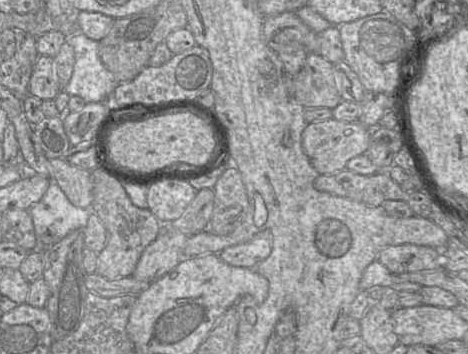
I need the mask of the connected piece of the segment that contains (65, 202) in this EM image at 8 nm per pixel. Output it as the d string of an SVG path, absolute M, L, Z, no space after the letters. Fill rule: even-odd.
M50 179L50 184L39 202L34 204L29 213L32 217L37 249L42 251L39 238L45 233L51 233L63 239L75 230L84 230L87 225L90 209L74 206L66 197L55 180Z

